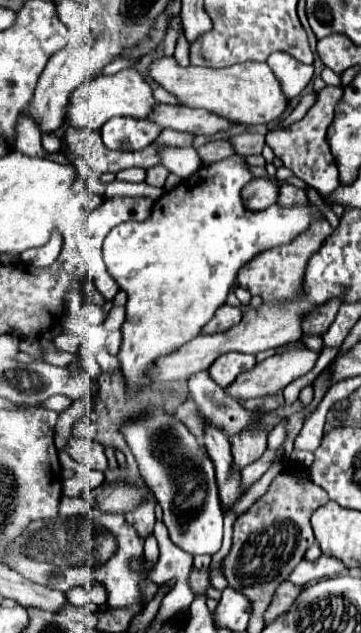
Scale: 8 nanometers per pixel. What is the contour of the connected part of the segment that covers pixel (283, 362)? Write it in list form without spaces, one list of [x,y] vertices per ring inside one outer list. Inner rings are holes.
[[[289,350],[285,354],[275,354],[257,362],[253,370],[239,374],[225,392],[239,402],[277,394],[289,382],[309,372],[315,366],[315,360],[317,352],[313,350]]]

